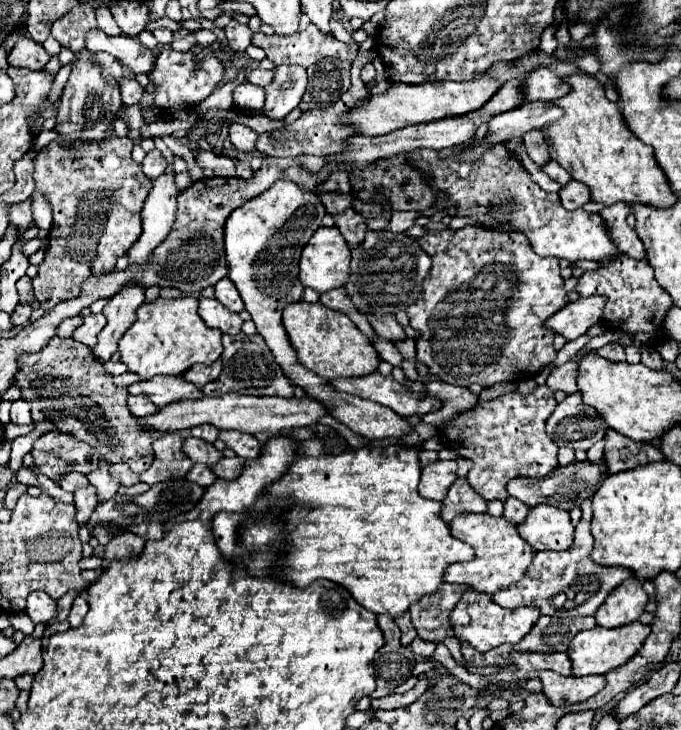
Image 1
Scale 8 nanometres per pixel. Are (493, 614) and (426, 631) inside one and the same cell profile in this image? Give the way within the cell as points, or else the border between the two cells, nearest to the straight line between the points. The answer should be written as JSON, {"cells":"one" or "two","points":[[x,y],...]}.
{"cells":"two","points":[[452,635],[450,613],[469,588]]}

